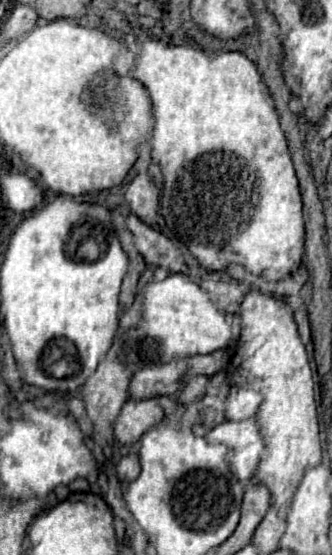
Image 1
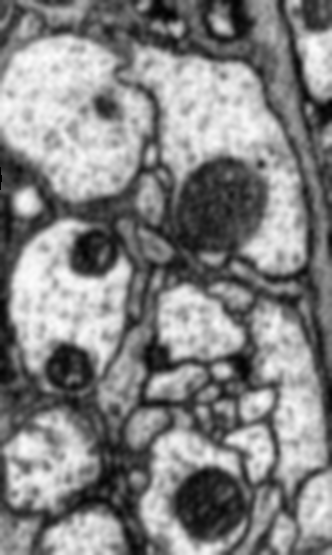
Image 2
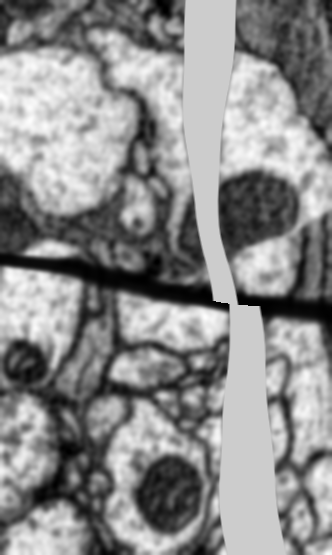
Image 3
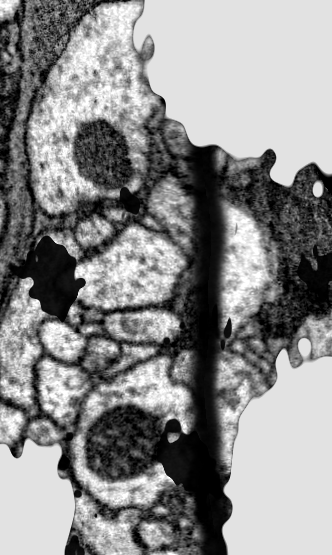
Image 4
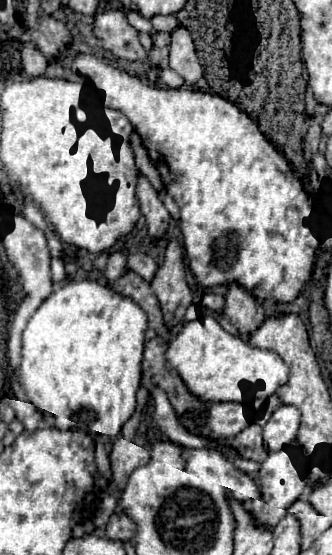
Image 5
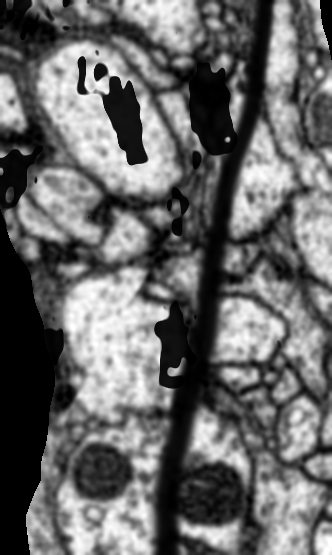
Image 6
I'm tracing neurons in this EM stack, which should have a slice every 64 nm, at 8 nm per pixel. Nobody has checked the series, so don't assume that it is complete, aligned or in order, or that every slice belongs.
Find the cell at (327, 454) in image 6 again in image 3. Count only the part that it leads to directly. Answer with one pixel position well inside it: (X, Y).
(283, 485)

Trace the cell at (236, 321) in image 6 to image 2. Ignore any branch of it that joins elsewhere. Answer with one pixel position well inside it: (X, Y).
(189, 326)

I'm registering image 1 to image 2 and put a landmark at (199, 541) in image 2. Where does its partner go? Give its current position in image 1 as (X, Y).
(189, 533)

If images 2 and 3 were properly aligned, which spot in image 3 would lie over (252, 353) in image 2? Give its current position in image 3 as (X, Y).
(224, 344)

